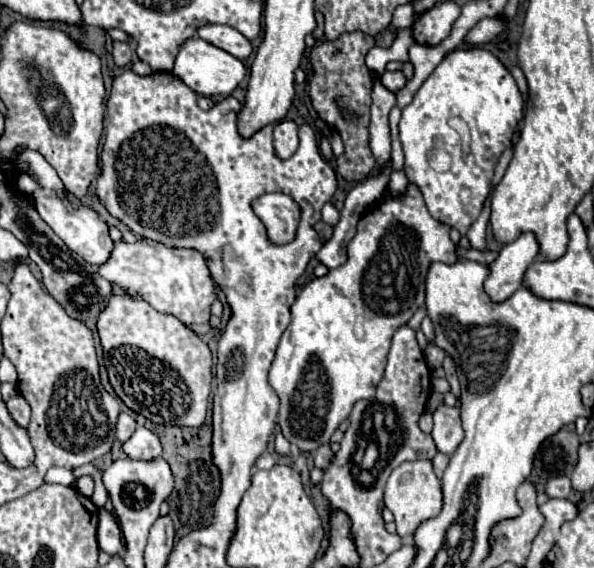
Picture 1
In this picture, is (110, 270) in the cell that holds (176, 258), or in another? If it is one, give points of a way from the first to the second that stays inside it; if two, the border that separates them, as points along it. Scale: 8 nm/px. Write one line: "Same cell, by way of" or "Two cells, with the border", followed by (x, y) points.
Same cell, by way of (169, 275)

